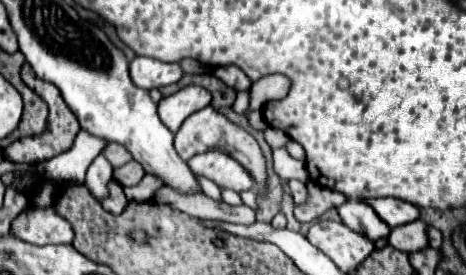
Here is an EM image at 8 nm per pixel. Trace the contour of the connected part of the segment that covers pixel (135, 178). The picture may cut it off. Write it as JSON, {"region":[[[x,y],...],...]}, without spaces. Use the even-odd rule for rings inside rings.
{"region":[[[128,161],[126,165],[115,169],[113,173],[113,178],[123,187],[138,185],[142,181],[142,177],[144,177],[144,169],[136,161]]]}

